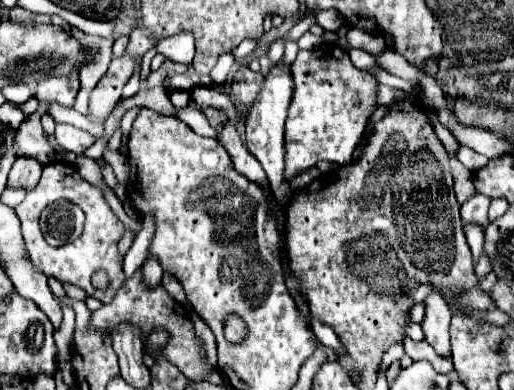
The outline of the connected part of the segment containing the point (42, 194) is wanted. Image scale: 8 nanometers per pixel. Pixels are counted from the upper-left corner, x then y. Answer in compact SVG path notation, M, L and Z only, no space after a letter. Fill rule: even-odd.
M60 162L46 164L44 170L42 170L42 178L40 178L38 186L32 192L28 192L26 200L18 206L18 218L22 222L22 234L24 234L24 240L26 240L28 256L32 260L32 264L40 272L44 272L46 276L56 276L60 282L76 284L78 288L86 290L88 296L98 298L102 304L108 304L114 298L116 290L126 280L126 276L122 272L122 256L118 252L118 242L120 242L120 238L124 234L124 224L116 218L116 214L112 212L112 208L104 200L102 190L98 190L96 186L88 184L86 180L82 180L80 174L72 166L68 166L68 172L66 172L66 166L60 164ZM58 198L68 198L70 202L78 204L84 210L84 214L86 214L86 230L76 242L60 246L60 248L52 248L42 238L38 222L40 222L42 208L46 208L50 202L54 202ZM96 270L106 270L108 276L110 276L110 288L106 292L96 290L94 286L90 286L90 276Z

